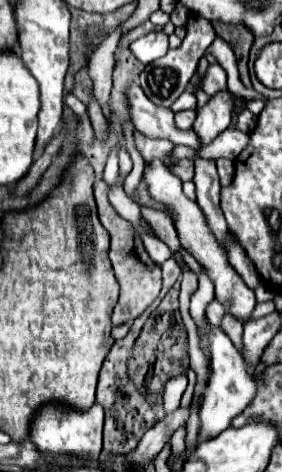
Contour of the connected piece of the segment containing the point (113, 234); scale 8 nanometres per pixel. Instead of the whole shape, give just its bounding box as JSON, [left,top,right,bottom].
[94,180,160,324]

